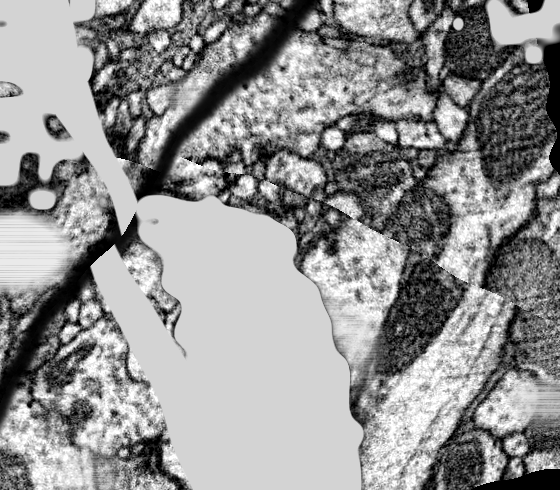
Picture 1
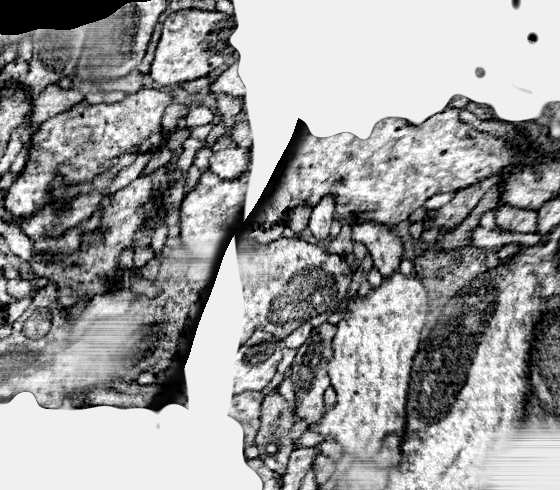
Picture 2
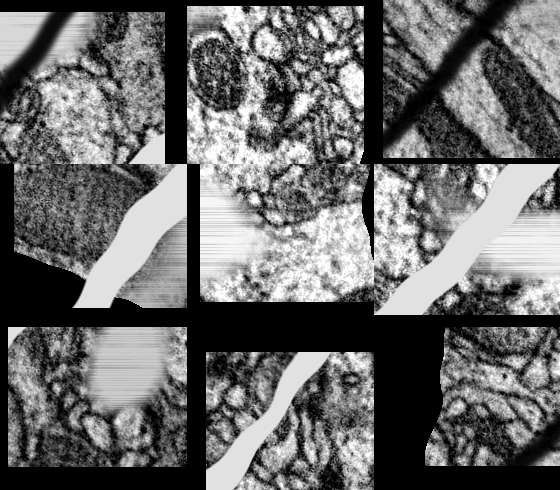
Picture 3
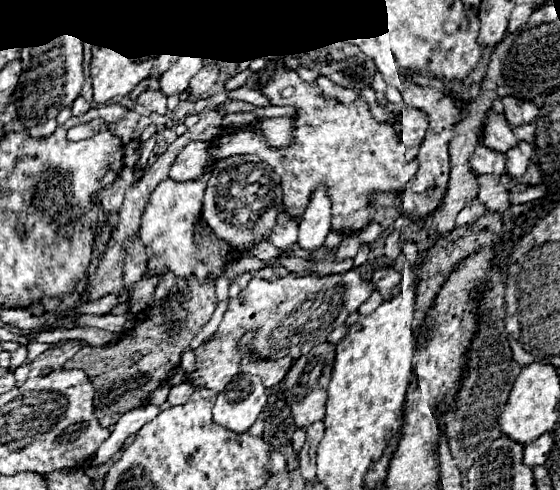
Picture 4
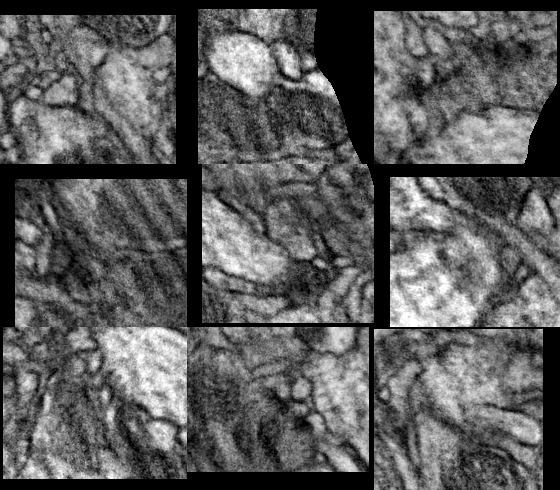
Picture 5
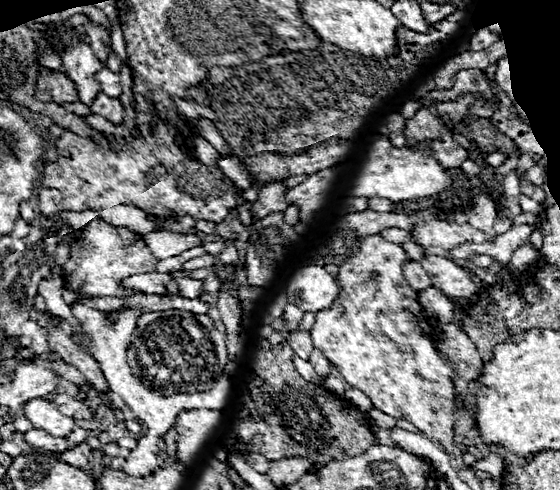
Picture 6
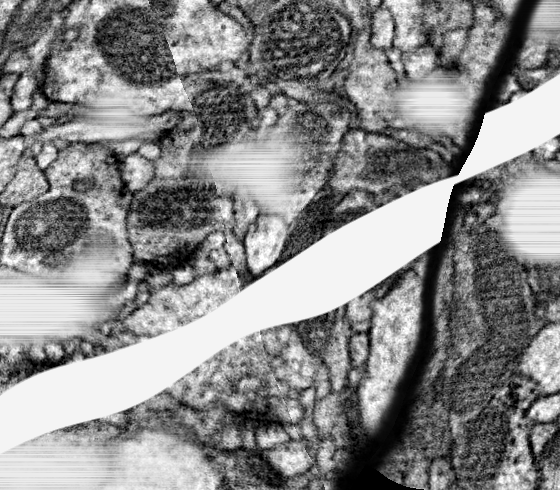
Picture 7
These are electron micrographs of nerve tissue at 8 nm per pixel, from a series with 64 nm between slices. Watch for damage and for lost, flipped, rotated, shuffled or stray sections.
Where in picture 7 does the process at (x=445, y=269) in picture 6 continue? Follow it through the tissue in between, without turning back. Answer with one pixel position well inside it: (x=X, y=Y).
(x=291, y=459)

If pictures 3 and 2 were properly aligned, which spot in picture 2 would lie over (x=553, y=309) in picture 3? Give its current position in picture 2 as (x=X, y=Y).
(x=392, y=171)

